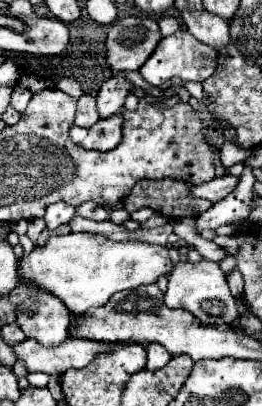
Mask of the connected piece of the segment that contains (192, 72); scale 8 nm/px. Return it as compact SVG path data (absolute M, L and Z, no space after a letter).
M180 29L174 35L168 35L168 37L160 39L156 51L140 67L140 75L150 85L162 87L172 77L180 77L182 81L204 81L204 79L208 79L214 73L216 65L218 65L218 53L212 47L208 47L206 43L198 41L196 37L192 37L190 33Z

